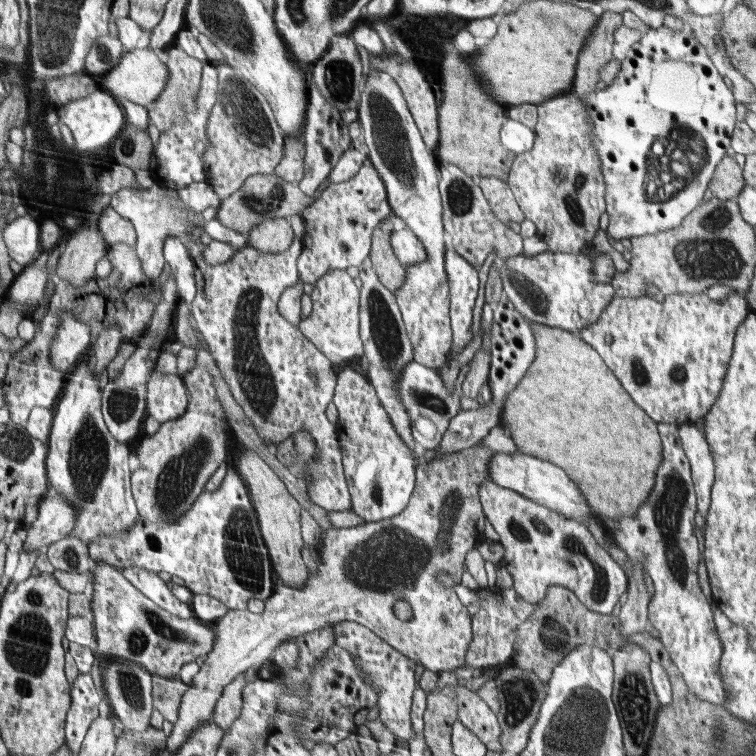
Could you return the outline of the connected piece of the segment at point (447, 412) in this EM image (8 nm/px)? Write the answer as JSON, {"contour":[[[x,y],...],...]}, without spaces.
{"contour":[[[412,362],[403,371],[403,376],[398,379],[398,391],[400,401],[404,403],[408,415],[410,415],[411,431],[420,451],[434,450],[440,445],[442,434],[448,429],[450,420],[462,412],[462,379],[457,378],[454,385],[454,393],[444,386],[444,380],[440,378],[438,370],[422,366]]]}

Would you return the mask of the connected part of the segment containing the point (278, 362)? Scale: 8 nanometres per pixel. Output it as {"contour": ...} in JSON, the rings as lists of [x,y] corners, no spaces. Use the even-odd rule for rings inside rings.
{"contour":[[[186,233],[182,240],[190,250],[190,258],[194,262],[197,294],[190,303],[191,312],[197,321],[199,332],[204,336],[217,367],[222,371],[224,380],[244,415],[252,421],[257,434],[269,447],[285,442],[292,434],[308,432],[316,442],[316,450],[312,454],[314,460],[308,464],[310,482],[306,493],[314,504],[327,512],[350,511],[352,497],[345,476],[344,449],[341,436],[336,425],[326,418],[326,406],[333,401],[337,386],[337,367],[314,346],[299,326],[291,324],[283,318],[279,311],[279,302],[290,286],[299,283],[296,259],[302,252],[302,242],[294,236],[292,245],[281,253],[262,253],[254,247],[237,248],[230,260],[219,264],[206,263],[202,250],[204,244],[193,233]]]}

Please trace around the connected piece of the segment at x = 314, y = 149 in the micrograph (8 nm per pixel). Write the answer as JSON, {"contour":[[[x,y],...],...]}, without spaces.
{"contour":[[[310,84],[310,104],[308,104],[308,121],[305,124],[306,152],[304,154],[304,178],[298,182],[306,199],[313,199],[316,188],[324,182],[330,174],[342,153],[351,146],[352,138],[336,108],[326,102],[321,96],[318,86]]]}

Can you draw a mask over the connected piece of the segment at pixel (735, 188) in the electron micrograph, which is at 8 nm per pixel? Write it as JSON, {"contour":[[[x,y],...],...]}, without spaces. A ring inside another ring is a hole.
{"contour":[[[734,155],[722,157],[710,181],[713,196],[723,201],[730,201],[740,194],[745,185],[743,169],[736,163]]]}

